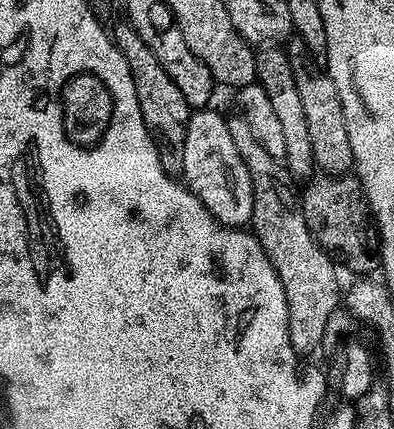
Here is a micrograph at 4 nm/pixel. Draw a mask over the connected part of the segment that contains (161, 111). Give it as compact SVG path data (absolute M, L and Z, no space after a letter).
M121 20L117 27L112 27L111 37L119 52L123 52L123 60L127 60L127 68L131 68L131 80L135 84L139 112L143 112L143 120L159 152L159 160L168 174L180 175L183 168L183 144L187 140L185 126L189 123L191 107L187 104L187 100L183 100L183 92L179 92L175 80L171 80L163 64L159 64L155 52L151 52L151 48L143 44L143 36L139 36L139 32L135 32L135 28L131 28L128 21Z

